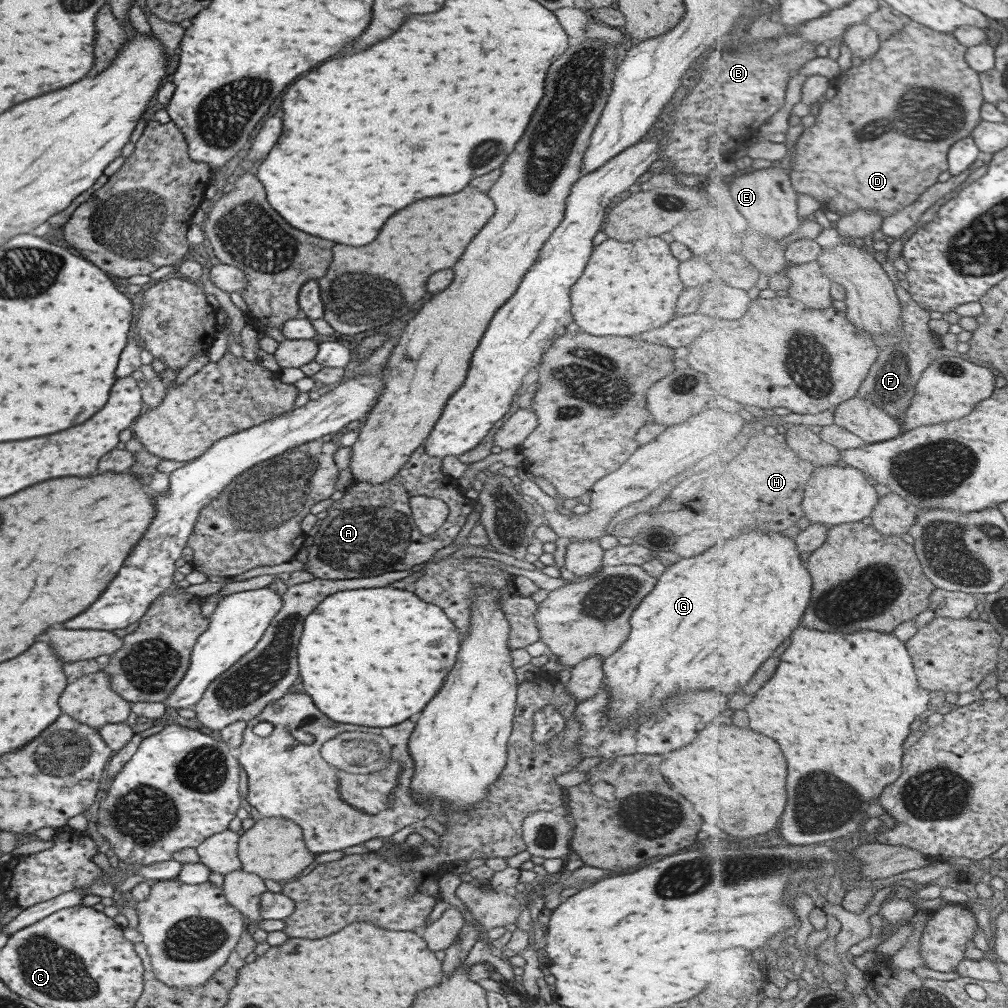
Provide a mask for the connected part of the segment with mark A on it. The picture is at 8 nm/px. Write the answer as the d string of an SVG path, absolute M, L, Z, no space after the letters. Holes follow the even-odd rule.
M424 444L419 445L409 455L409 460L397 472L397 475L389 478L383 484L367 484L367 482L353 482L345 488L344 495L325 510L325 518L321 519L317 532L312 537L312 543L317 552L315 558L321 564L327 564L331 568L341 568L347 572L353 572L352 578L369 578L379 576L383 572L395 572L395 570L408 570L415 564L428 561L437 549L451 544L451 541L459 534L461 526L465 524L467 514L471 512L474 501L460 493L460 486L456 478L451 478L441 473L441 458L427 456ZM413 496L425 496L437 498L448 506L448 518L435 530L434 534L422 536L413 522L408 505L409 498Z

